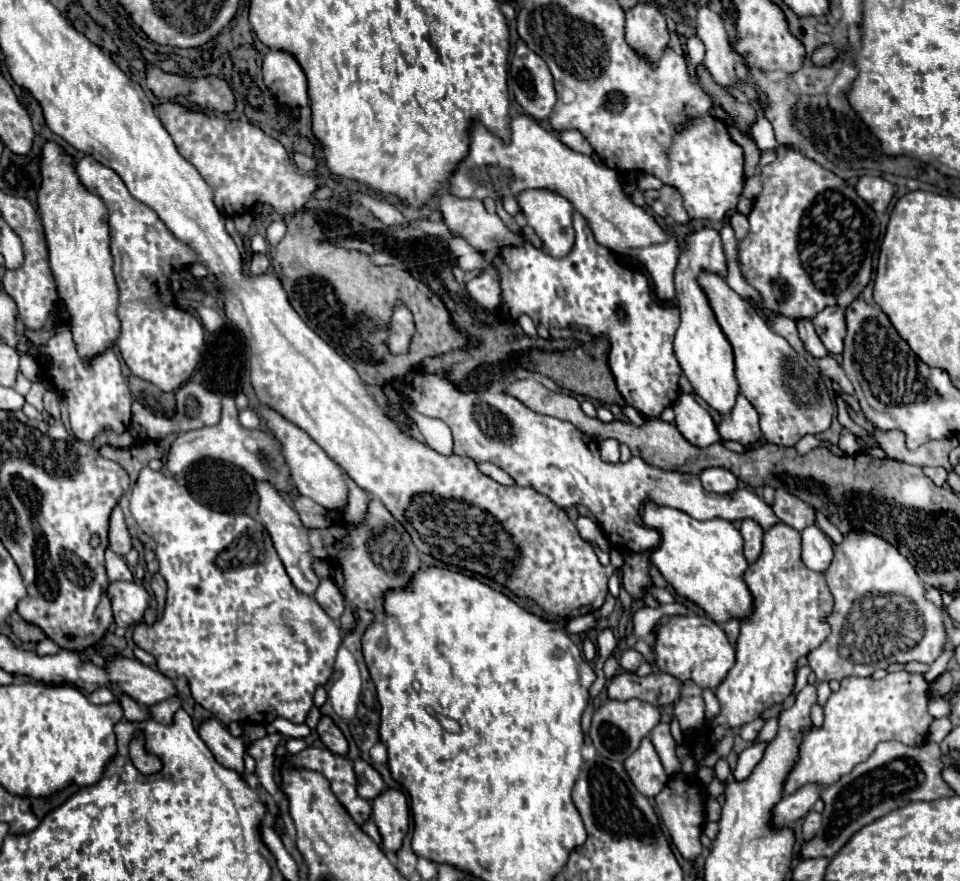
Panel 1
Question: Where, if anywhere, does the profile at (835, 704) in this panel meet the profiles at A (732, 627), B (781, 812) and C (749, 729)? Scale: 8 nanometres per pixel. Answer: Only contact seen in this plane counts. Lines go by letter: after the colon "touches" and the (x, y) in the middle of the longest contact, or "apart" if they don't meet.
A: apart
B: touches (803, 787)
C: apart

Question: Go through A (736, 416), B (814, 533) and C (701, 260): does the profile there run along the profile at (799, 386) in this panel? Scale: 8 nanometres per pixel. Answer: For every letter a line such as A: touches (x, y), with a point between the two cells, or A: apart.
A: touches (755, 410)
B: apart
C: touches (717, 321)

